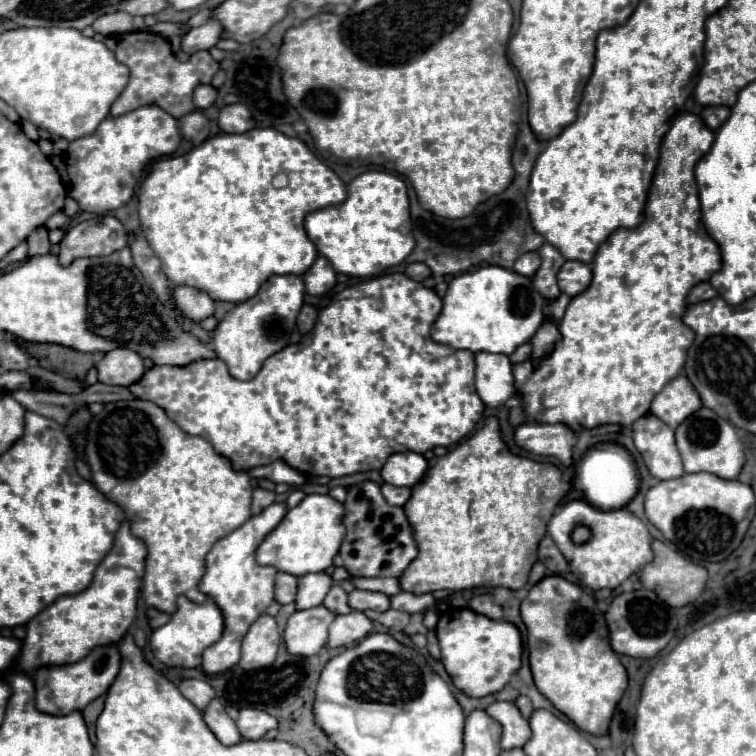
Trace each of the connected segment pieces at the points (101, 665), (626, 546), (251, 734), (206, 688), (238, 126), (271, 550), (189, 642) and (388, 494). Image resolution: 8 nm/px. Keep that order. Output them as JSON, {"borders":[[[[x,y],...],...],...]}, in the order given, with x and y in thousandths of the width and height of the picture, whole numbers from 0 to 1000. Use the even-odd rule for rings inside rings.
{"borders":[[[[156,852],[146,854],[130,854],[124,857],[114,870],[98,878],[82,878],[82,881],[56,881],[50,884],[45,894],[48,907],[48,937],[61,944],[93,944],[98,939],[108,939],[114,931],[127,926],[130,921],[140,918],[148,907],[151,897],[159,889],[161,865],[156,860]]],[[[757,661],[749,669],[743,669],[741,677],[735,677],[725,690],[725,706],[741,725],[741,730],[749,735],[754,754],[759,762],[767,765],[767,770],[780,780],[794,778],[817,778],[833,759],[844,757],[849,749],[862,743],[862,709],[854,698],[854,693],[831,677],[828,672],[796,677],[783,672],[772,661]],[[762,696],[778,696],[783,709],[772,720],[757,717],[757,701]]],[[[323,937],[323,939],[317,939],[317,950],[315,950],[312,960],[315,960],[320,976],[344,979],[354,966],[368,960],[368,952],[362,947],[357,947],[354,942]]],[[[243,897],[235,905],[235,913],[241,915],[241,921],[246,926],[251,926],[262,939],[270,939],[275,934],[275,929],[286,921],[283,910],[270,902],[270,899],[259,899],[259,897]]],[[[307,138],[291,146],[288,164],[302,177],[317,177],[336,169],[336,156],[323,138]]],[[[407,653],[392,672],[384,672],[376,688],[349,712],[339,728],[339,741],[386,762],[429,757],[439,749],[439,738],[447,733],[450,717],[455,714],[452,683],[452,664],[437,659],[434,653]]],[[[246,788],[235,791],[235,807],[228,812],[225,823],[206,831],[198,841],[198,860],[220,881],[233,884],[262,884],[267,878],[270,857],[286,852],[296,836],[296,815],[283,794],[270,799],[257,799]]],[[[505,640],[505,653],[508,653],[513,667],[534,669],[537,661],[542,659],[545,648],[542,646],[526,646],[526,643],[519,643],[519,640]]]]}

